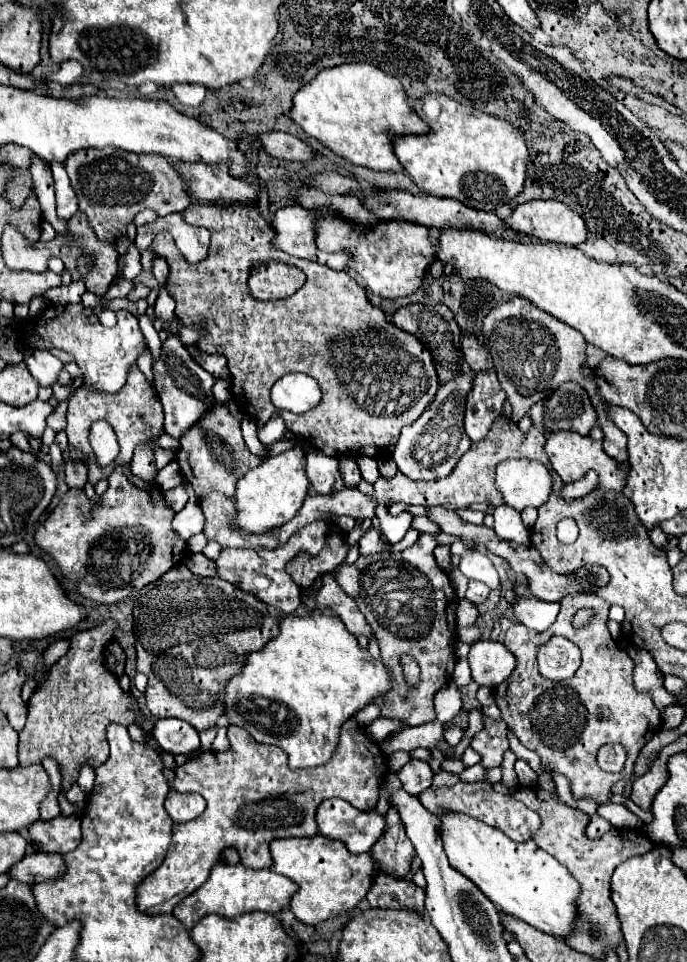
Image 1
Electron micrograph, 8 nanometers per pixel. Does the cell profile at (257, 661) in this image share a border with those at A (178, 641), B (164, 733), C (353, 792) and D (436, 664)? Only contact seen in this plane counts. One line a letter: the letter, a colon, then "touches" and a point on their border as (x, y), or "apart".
A: touches (244, 662)
B: apart
C: touches (286, 752)
D: touches (389, 674)

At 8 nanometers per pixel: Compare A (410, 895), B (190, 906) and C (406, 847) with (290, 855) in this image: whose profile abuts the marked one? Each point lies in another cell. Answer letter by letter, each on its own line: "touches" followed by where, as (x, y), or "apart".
A: touches (370, 884)
B: touches (287, 878)
C: touches (374, 862)

